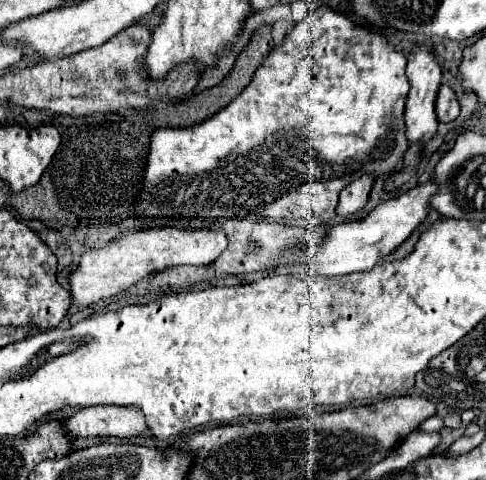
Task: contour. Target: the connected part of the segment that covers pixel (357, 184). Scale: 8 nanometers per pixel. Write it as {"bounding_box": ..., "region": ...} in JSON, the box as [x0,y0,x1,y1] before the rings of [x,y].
{"bounding_box":[337,175,374,219],"region":[[[363,175],[351,185],[347,185],[339,194],[339,205],[337,205],[337,215],[343,219],[349,219],[357,211],[361,211],[367,205],[371,187],[373,187],[374,177]]]}

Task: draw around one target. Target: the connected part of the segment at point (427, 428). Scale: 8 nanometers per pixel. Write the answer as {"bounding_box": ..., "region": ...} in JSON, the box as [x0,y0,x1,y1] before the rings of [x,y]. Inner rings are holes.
{"bounding_box":[419,415,443,432],"region":[[[435,415],[435,417],[429,417],[429,419],[427,419],[427,421],[423,421],[423,423],[421,423],[421,427],[419,427],[419,429],[421,429],[421,431],[423,432],[439,432],[441,431],[441,429],[443,429],[443,419],[441,417],[439,417],[438,415]]]}

